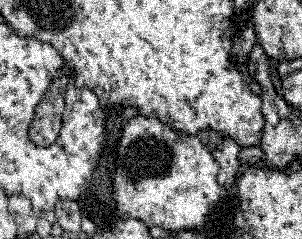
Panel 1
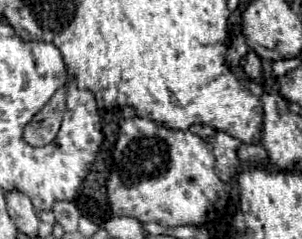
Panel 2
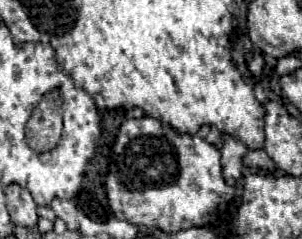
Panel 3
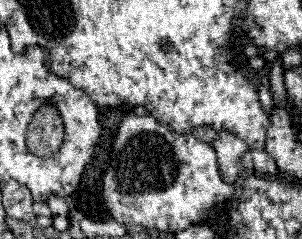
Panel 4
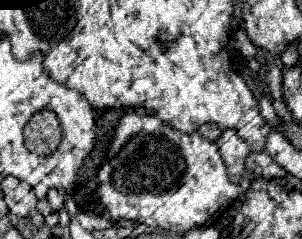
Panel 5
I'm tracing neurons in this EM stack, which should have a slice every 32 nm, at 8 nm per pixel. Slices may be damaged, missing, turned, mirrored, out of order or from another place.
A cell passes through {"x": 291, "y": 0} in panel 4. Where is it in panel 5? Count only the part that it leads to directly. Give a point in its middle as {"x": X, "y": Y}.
{"x": 272, "y": 17}

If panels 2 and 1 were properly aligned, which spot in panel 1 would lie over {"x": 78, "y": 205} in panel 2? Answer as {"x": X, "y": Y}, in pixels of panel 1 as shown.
{"x": 80, "y": 205}

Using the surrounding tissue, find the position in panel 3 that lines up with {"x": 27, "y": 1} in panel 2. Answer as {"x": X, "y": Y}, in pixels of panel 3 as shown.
{"x": 24, "y": 2}

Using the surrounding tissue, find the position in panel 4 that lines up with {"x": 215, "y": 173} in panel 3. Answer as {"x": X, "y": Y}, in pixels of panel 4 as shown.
{"x": 210, "y": 172}

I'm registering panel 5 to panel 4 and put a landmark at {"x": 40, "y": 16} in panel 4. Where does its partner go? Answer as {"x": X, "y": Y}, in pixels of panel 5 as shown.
{"x": 42, "y": 20}

